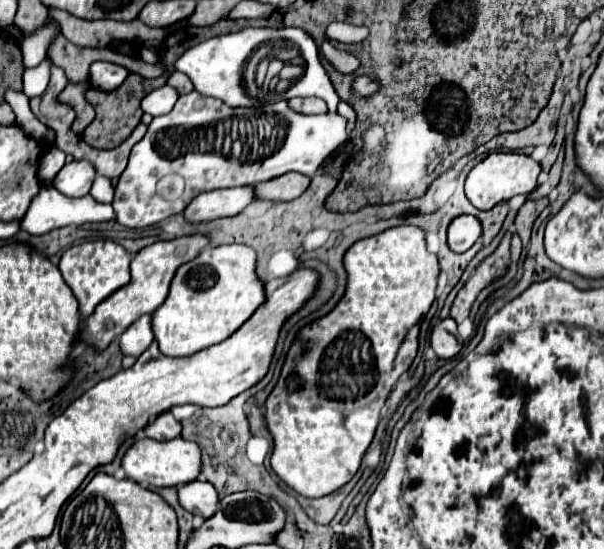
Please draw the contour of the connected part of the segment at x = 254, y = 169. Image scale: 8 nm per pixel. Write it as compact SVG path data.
M196 91L180 95L174 109L168 115L152 119L144 139L132 147L128 167L118 179L112 203L116 211L116 221L130 229L142 229L170 215L182 213L188 207L188 203L204 191L254 185L260 181L270 181L272 177L280 177L288 171L298 171L310 177L320 169L324 157L328 157L346 139L348 131L344 117L340 117L338 113L324 113L324 115L296 113L294 109L290 109L286 99L254 109L254 107L228 107L220 99L204 97Z

